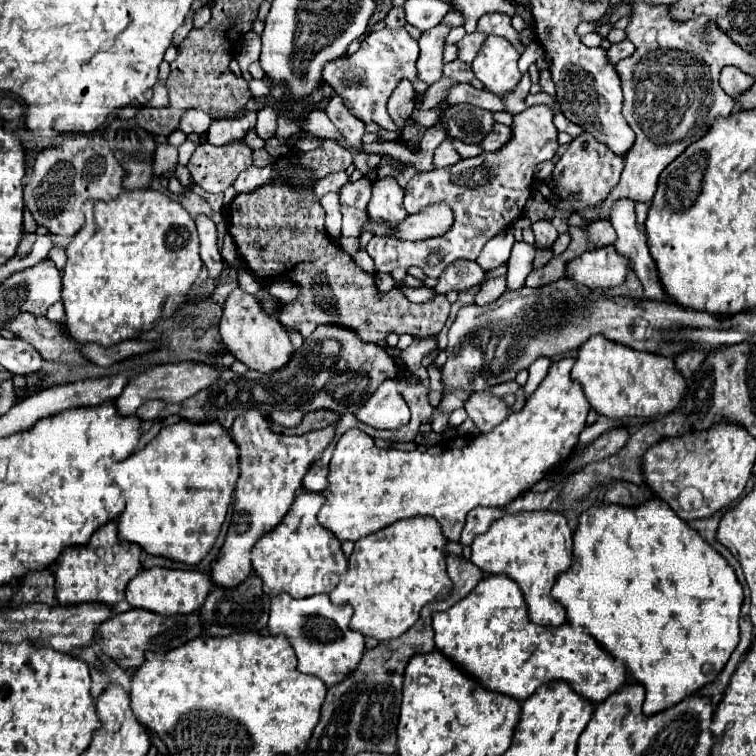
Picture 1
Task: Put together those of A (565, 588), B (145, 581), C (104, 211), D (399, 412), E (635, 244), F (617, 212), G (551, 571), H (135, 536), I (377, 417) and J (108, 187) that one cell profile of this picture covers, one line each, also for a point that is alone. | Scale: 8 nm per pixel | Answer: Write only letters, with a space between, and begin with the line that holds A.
A
B
C
D I
E F
G
H
J

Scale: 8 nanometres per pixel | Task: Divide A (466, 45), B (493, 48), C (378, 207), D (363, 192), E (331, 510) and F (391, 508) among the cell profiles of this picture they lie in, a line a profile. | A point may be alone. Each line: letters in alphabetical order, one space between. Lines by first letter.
A
B
C
D
E F

